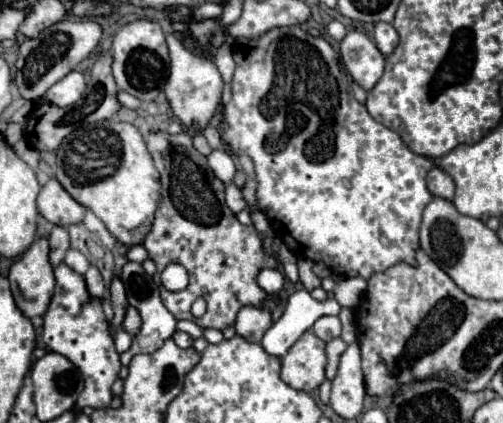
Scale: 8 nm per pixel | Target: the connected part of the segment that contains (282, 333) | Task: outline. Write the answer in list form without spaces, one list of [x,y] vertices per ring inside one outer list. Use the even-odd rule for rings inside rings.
[[[299,289],[287,299],[287,307],[279,321],[275,321],[263,335],[261,347],[265,353],[281,359],[321,315],[339,315],[339,309],[341,307],[335,299],[317,301],[305,289]]]

